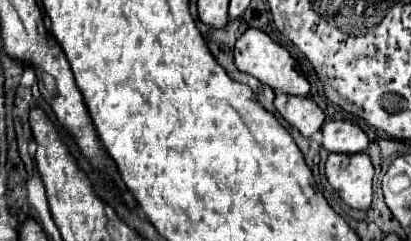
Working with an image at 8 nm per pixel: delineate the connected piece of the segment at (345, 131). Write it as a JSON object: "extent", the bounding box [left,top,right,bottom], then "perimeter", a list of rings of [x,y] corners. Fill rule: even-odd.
{"extent":[322,122,370,154],"perimeter":[[[324,122],[322,136],[324,136],[322,146],[328,152],[356,154],[356,152],[366,152],[370,144],[366,132],[350,122]]]}

